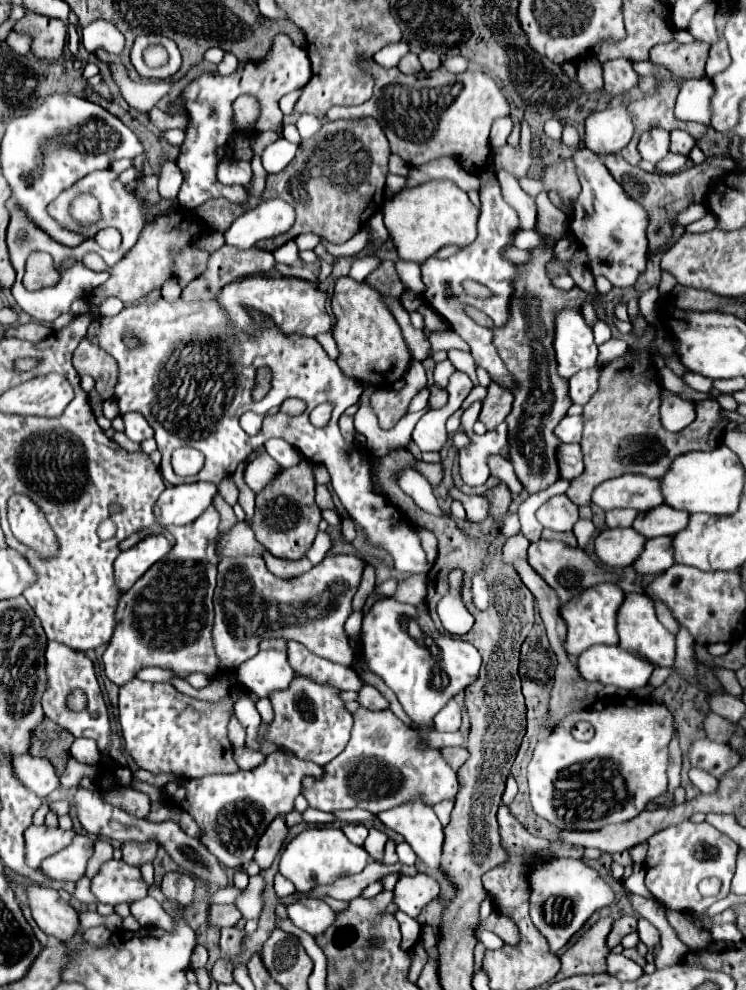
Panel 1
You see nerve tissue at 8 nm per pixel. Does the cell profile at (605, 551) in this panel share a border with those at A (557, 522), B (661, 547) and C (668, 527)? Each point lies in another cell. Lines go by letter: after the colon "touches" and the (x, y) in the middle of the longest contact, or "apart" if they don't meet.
A: apart
B: touches (641, 552)
C: touches (639, 532)

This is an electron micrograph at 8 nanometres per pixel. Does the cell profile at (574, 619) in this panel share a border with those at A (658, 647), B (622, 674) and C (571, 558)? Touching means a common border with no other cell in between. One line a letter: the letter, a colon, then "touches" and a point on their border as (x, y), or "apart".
A: touches (615, 619)
B: touches (596, 644)
C: touches (588, 588)

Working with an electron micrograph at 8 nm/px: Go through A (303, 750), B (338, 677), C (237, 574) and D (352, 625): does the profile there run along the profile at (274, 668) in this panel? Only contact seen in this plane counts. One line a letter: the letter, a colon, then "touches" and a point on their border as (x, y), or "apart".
A: touches (283, 689)
B: touches (289, 663)
C: touches (246, 661)
D: apart

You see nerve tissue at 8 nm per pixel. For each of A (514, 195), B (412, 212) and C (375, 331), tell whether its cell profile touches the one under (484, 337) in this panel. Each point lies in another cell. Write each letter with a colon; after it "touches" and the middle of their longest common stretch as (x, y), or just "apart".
A: touches (507, 202)
B: touches (476, 230)
C: apart

